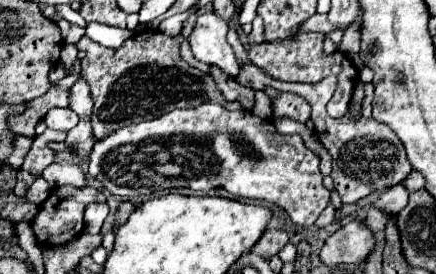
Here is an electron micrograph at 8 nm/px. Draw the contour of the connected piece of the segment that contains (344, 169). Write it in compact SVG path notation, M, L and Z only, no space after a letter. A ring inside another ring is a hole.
M229 28L227 42L233 46L239 60L245 62L245 68L237 78L243 86L247 86L251 90L265 90L267 86L271 86L271 88L275 88L279 92L297 94L297 96L305 98L311 104L311 110L313 110L311 118L313 118L313 126L315 126L315 132L319 136L319 142L333 156L331 178L335 182L335 190L339 192L343 204L355 204L357 200L369 196L375 190L385 190L385 188L391 188L395 184L401 184L405 180L405 176L411 172L411 164L407 160L405 148L403 148L401 140L395 136L395 132L389 126L379 124L373 118L357 118L355 120L349 114L345 114L343 118L335 120L335 118L331 118L327 114L326 105L337 87L337 77L335 75L330 75L321 82L317 82L317 84L279 82L279 80L273 80L267 74L263 74L263 70L257 68L255 64L251 64L251 60L247 58L247 50L241 46L241 42L237 38L237 32L233 28ZM355 138L357 138L357 142L349 144Z

